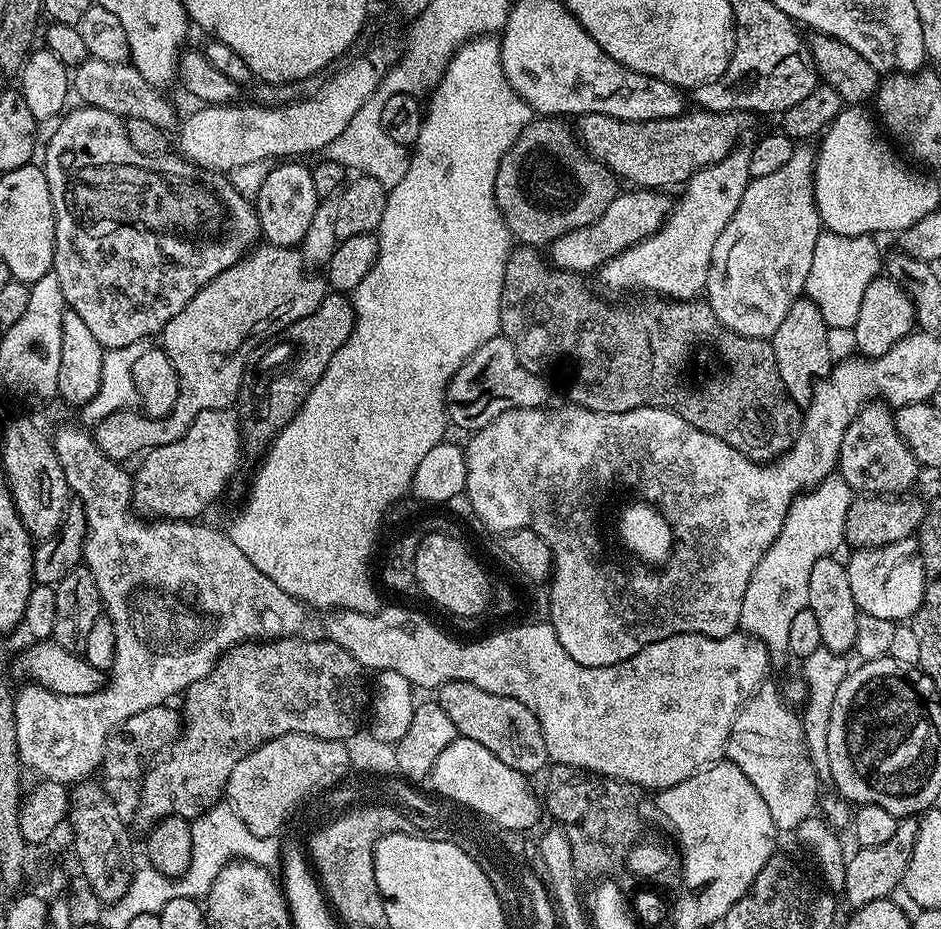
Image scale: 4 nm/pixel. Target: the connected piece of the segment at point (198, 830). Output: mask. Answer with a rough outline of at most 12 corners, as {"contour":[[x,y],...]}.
{"contour":[[221,802],[191,821],[186,878],[159,874],[144,896],[160,909],[203,889],[231,860],[271,869],[274,838],[252,836]]}

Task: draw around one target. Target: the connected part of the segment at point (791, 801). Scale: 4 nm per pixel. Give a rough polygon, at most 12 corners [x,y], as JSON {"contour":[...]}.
{"contour":[[772,682],[740,707],[727,759],[777,833],[817,811],[804,728]]}

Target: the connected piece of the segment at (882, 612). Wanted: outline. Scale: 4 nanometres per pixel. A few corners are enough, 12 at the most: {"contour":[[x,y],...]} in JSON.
{"contour":[[909,538],[862,548],[846,567],[857,609],[911,621],[924,560]]}

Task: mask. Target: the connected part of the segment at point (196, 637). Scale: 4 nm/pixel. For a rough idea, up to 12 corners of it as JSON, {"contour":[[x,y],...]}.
{"contour":[[91,431],[52,445],[117,635],[102,690],[15,693],[18,754],[71,786],[112,733],[309,609],[227,531],[149,522]]}

